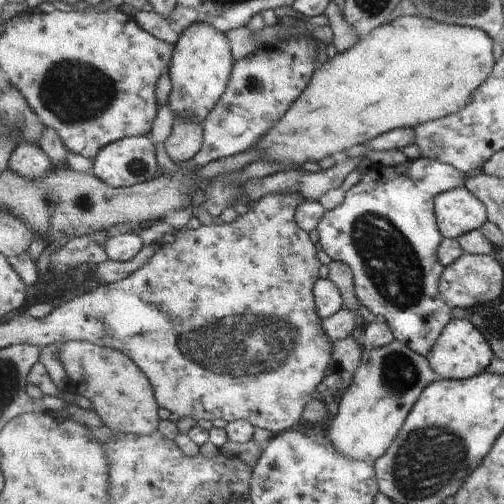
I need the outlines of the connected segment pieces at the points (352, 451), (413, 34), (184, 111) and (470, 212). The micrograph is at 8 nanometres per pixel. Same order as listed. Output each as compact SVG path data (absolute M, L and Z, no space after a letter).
M395 339L378 349L364 350L354 383L342 396L338 413L328 419L326 435L341 454L374 465L400 435L425 388L441 379L427 357L400 340Z
M402 15L395 18L389 24L383 23L380 27L372 30L364 39L359 39L350 49L342 53L336 53L332 59L322 62L322 65L315 70L309 86L303 91L303 94L287 114L268 132L267 135L260 138L260 141L253 147L260 152L259 160L266 160L274 163L291 163L298 164L299 167L312 168L319 160L332 156L334 159L343 156L345 150L359 146L359 144L367 145L378 136L397 129L414 129L416 126L436 121L457 114L472 98L473 92L477 90L492 75L495 66L495 41L488 32L477 27L464 27L461 25L452 25L443 21L436 21L429 17L419 15Z
M193 23L173 45L171 68L172 91L169 104L177 117L202 123L223 98L228 87L234 54L225 33L209 23Z
M467 187L436 196L436 217L445 239L458 239L488 221L488 209Z

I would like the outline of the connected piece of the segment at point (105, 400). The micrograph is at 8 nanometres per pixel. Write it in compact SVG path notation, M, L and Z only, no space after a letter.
M69 340L59 344L62 361L70 374L71 384L77 385L77 392L93 402L102 420L109 422L115 430L121 428L128 433L152 433L160 425L156 392L147 375L124 352L91 344L85 341Z

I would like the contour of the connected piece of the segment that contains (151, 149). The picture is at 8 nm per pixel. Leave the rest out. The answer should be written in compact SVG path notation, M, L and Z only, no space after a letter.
M130 136L117 142L108 144L93 160L91 172L95 173L101 180L110 184L113 188L130 187L139 183L147 182L156 176L161 176L163 171L159 168L155 144L152 138L145 136Z

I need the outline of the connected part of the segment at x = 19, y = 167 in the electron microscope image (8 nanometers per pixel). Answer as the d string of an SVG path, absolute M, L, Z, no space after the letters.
M21 141L10 158L10 168L29 179L42 177L54 169L54 162L46 150L33 141Z

